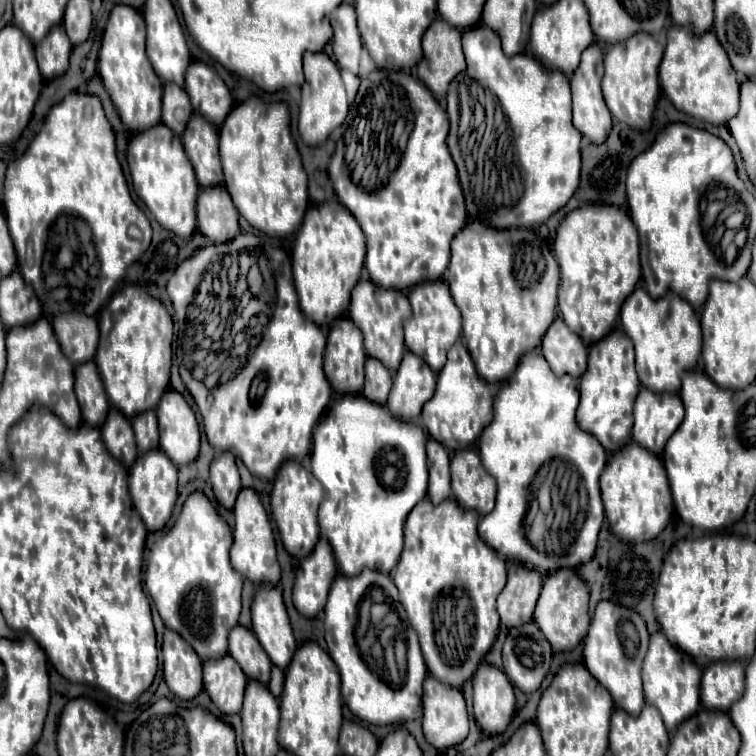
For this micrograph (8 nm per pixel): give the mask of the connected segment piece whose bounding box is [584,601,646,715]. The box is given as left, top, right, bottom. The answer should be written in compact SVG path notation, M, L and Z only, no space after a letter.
M600 601L596 605L594 619L592 619L588 635L584 639L584 665L612 693L616 707L620 707L632 715L638 715L644 707L640 667L642 667L642 657L644 657L646 645L640 647L638 657L628 657L624 653L624 647L622 647L620 637L618 637L618 621L620 621L622 613L624 613L624 607L616 605L612 601Z

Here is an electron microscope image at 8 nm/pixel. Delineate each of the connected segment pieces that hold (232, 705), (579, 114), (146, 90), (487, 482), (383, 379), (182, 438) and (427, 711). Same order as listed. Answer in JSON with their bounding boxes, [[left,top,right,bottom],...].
[[204,655,248,713],[570,43,612,143],[98,3,164,133],[450,449,496,515],[362,357,392,403],[156,389,200,465],[424,675,468,749]]

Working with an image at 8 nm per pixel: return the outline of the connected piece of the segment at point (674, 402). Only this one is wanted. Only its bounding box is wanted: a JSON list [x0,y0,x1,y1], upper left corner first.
[632,389,684,455]

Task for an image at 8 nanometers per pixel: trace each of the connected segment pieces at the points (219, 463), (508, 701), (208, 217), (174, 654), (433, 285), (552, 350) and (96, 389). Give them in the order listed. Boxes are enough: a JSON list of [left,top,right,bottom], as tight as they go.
[[210,451,242,509],[472,663,514,733],[196,185,240,243],[162,629,202,699],[404,281,460,371],[540,317,588,377],[74,361,110,427]]

